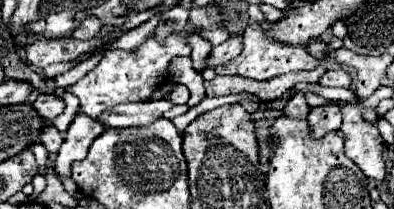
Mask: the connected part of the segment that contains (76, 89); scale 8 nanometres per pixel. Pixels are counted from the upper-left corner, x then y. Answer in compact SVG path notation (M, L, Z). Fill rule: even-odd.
M187 24L183 32L171 34L163 44L155 42L153 34L151 34L149 40L137 52L107 50L103 54L101 62L89 74L85 74L77 84L67 86L67 92L75 94L81 100L81 110L85 114L89 114L91 118L97 118L101 112L113 108L115 104L149 100L149 96L157 90L157 86L165 82L167 66L169 66L171 58L191 54L191 46L185 42L185 36L191 32L195 32L195 28L189 28L189 24Z

